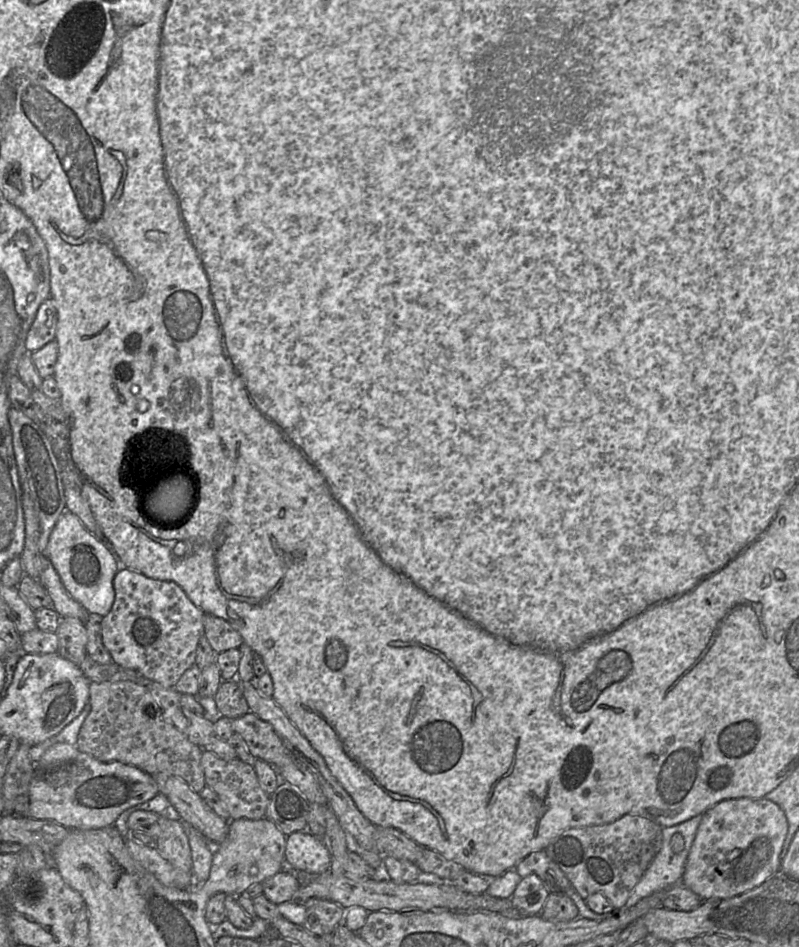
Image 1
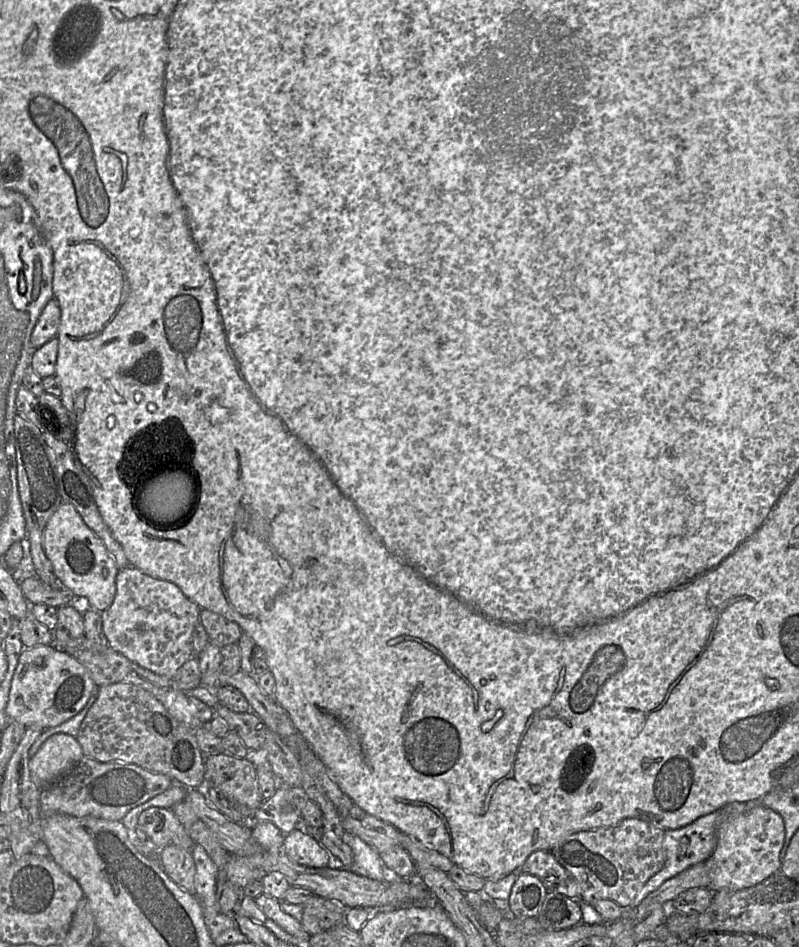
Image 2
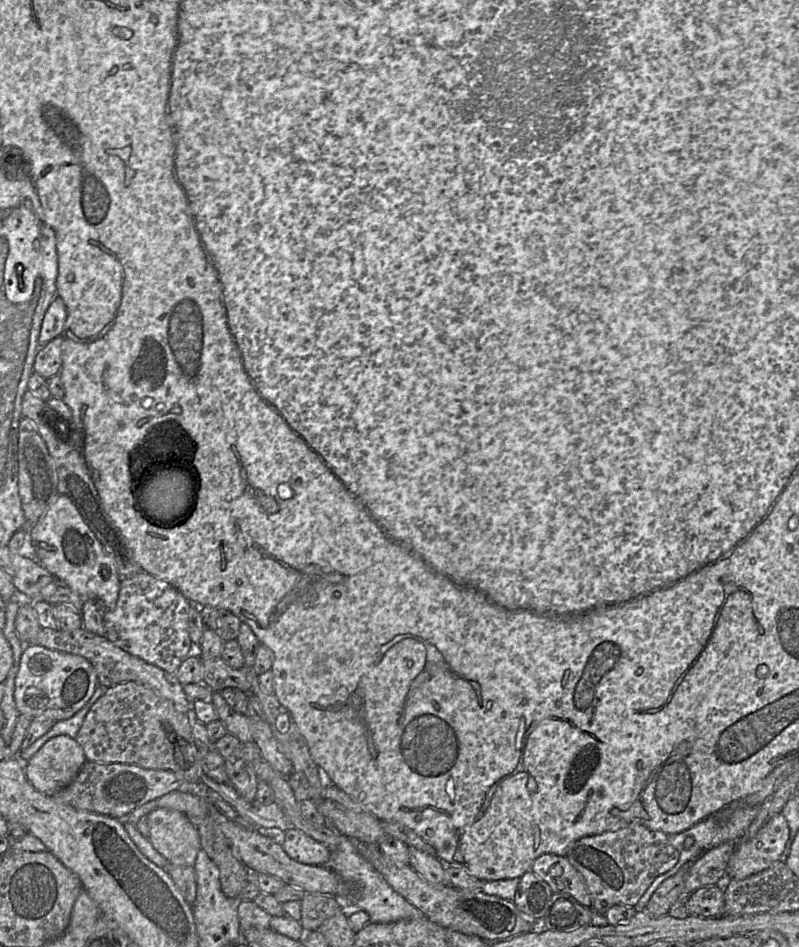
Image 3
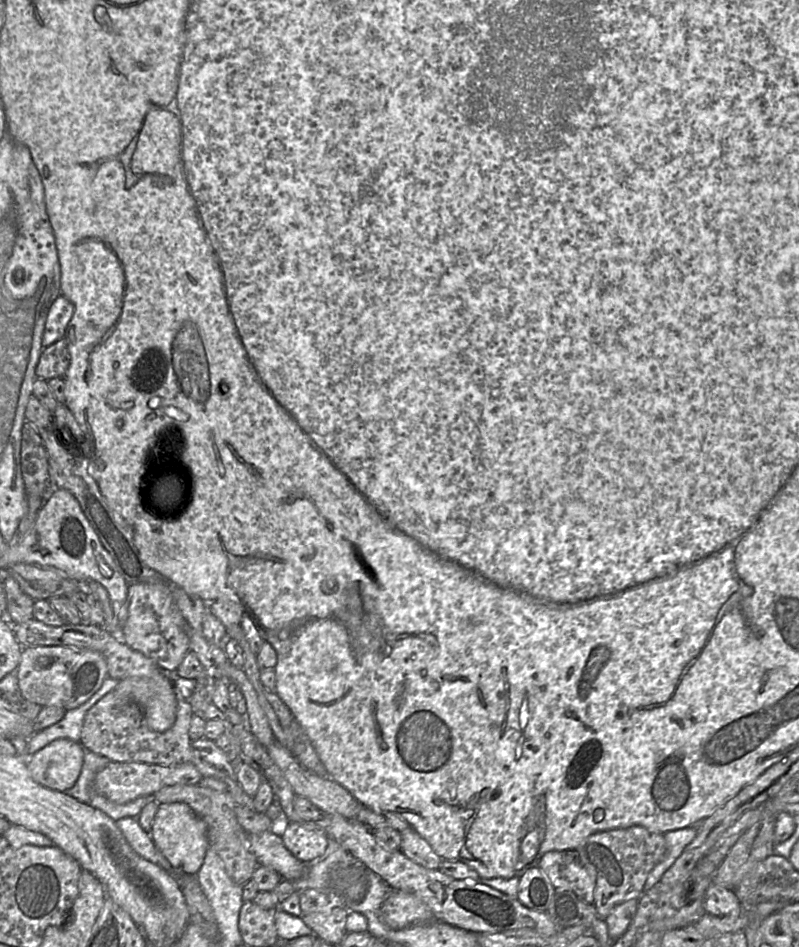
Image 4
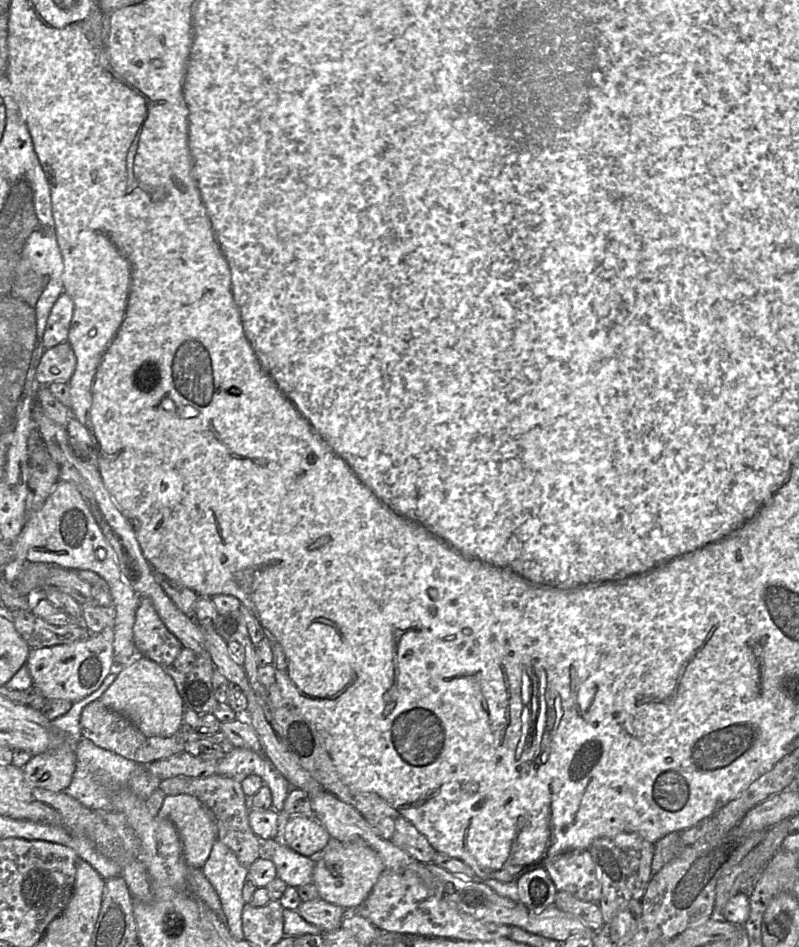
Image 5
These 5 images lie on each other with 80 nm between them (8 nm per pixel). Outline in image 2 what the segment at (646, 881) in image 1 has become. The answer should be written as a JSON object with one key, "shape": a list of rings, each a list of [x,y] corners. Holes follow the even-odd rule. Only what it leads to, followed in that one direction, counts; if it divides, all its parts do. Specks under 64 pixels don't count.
{"shape":[[[761,799],[746,802],[732,802],[710,814],[697,818],[695,821],[684,827],[673,830],[665,830],[663,848],[666,860],[664,866],[638,891],[631,906],[629,907],[634,908],[638,906],[646,896],[658,889],[665,881],[680,874],[696,863],[706,861],[715,849],[717,843],[717,829],[720,823],[731,815],[745,813],[759,804],[762,804]]]}

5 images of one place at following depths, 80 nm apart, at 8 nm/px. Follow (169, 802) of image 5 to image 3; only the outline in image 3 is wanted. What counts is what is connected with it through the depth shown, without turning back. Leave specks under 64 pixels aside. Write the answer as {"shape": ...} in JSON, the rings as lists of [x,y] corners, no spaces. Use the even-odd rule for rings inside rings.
{"shape":[[[156,808],[147,814],[147,822],[150,842],[169,864],[194,866],[202,847],[197,829],[185,814]]]}

